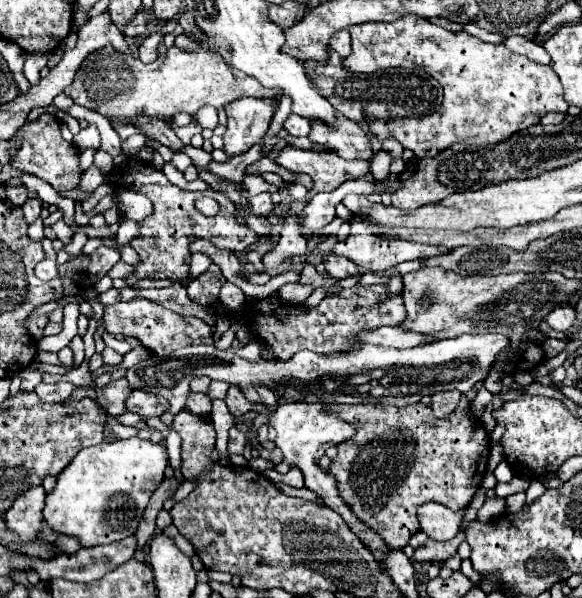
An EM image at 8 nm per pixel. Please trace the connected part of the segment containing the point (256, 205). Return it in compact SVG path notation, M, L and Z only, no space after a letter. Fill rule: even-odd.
M268 192L250 198L250 210L252 210L252 214L256 214L256 216L268 216L268 214L272 212L272 208L274 208L274 204L272 204Z

